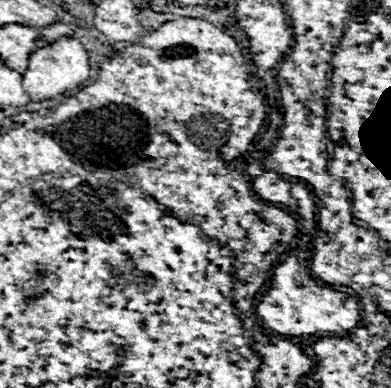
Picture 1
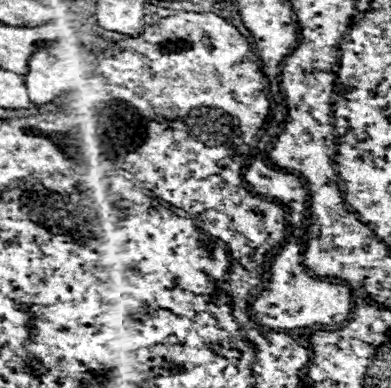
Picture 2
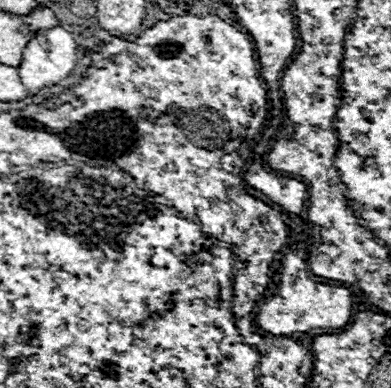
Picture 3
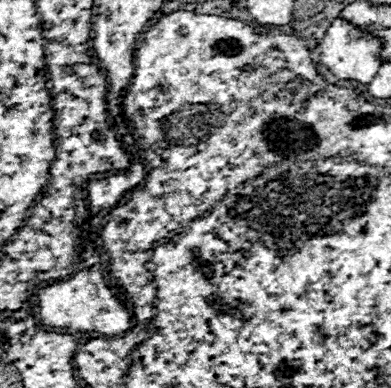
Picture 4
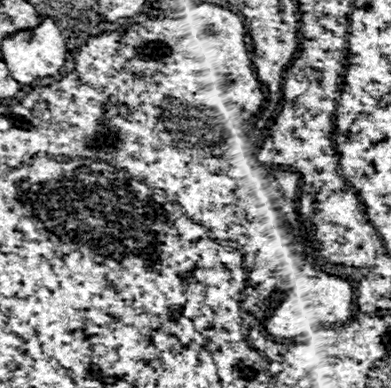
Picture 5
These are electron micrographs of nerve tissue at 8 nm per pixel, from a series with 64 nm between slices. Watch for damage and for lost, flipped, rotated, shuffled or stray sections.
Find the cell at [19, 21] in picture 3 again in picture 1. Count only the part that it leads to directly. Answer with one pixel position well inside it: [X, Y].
[15, 44]

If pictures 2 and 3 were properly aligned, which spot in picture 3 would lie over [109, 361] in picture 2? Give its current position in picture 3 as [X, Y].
[105, 357]

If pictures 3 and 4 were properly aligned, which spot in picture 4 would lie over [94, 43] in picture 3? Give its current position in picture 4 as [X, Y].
[296, 43]

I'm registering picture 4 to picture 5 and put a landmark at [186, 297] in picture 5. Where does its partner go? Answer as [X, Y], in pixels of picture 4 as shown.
[206, 292]

